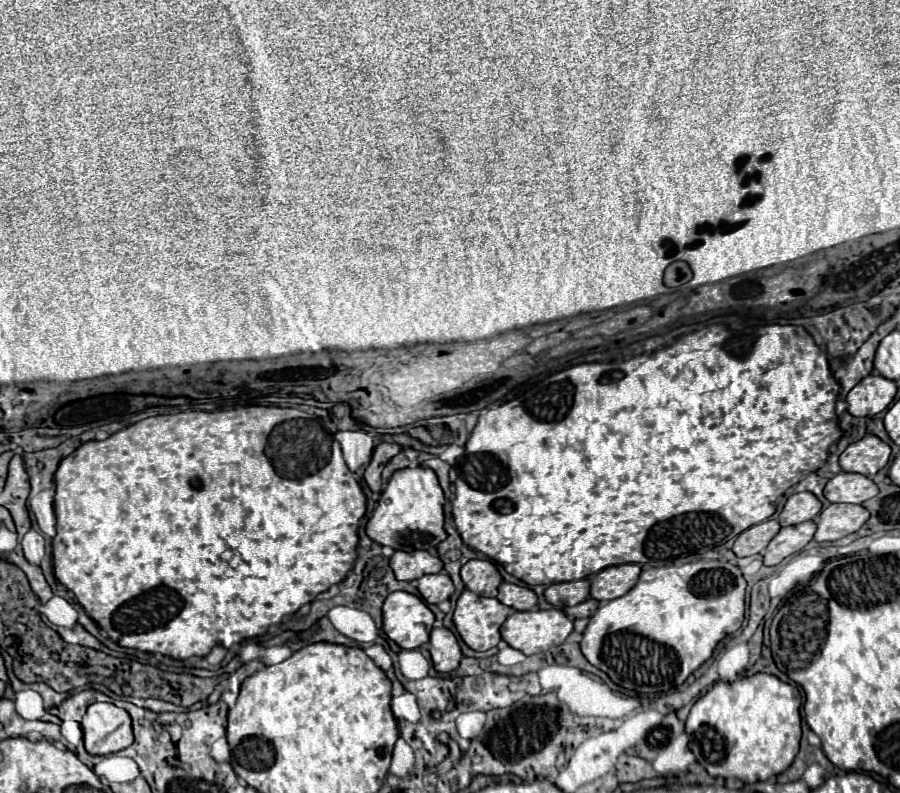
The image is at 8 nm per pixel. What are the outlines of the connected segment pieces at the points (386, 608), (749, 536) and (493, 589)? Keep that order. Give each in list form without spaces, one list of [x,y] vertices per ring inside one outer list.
[[[392,592],[382,604],[382,630],[404,650],[420,648],[428,642],[434,624],[432,610],[410,592]]]
[[[770,518],[770,520],[764,520],[764,522],[760,522],[760,524],[756,524],[756,526],[750,526],[748,530],[744,530],[738,538],[736,538],[736,542],[734,542],[734,554],[736,556],[752,556],[752,554],[760,554],[766,546],[768,546],[768,542],[778,534],[778,530],[780,530],[780,524],[778,524],[778,520],[774,520],[774,518]]]
[[[476,558],[476,560],[468,560],[462,566],[462,580],[468,590],[472,590],[480,596],[496,596],[502,576],[500,576],[498,568],[494,566],[494,562]]]

